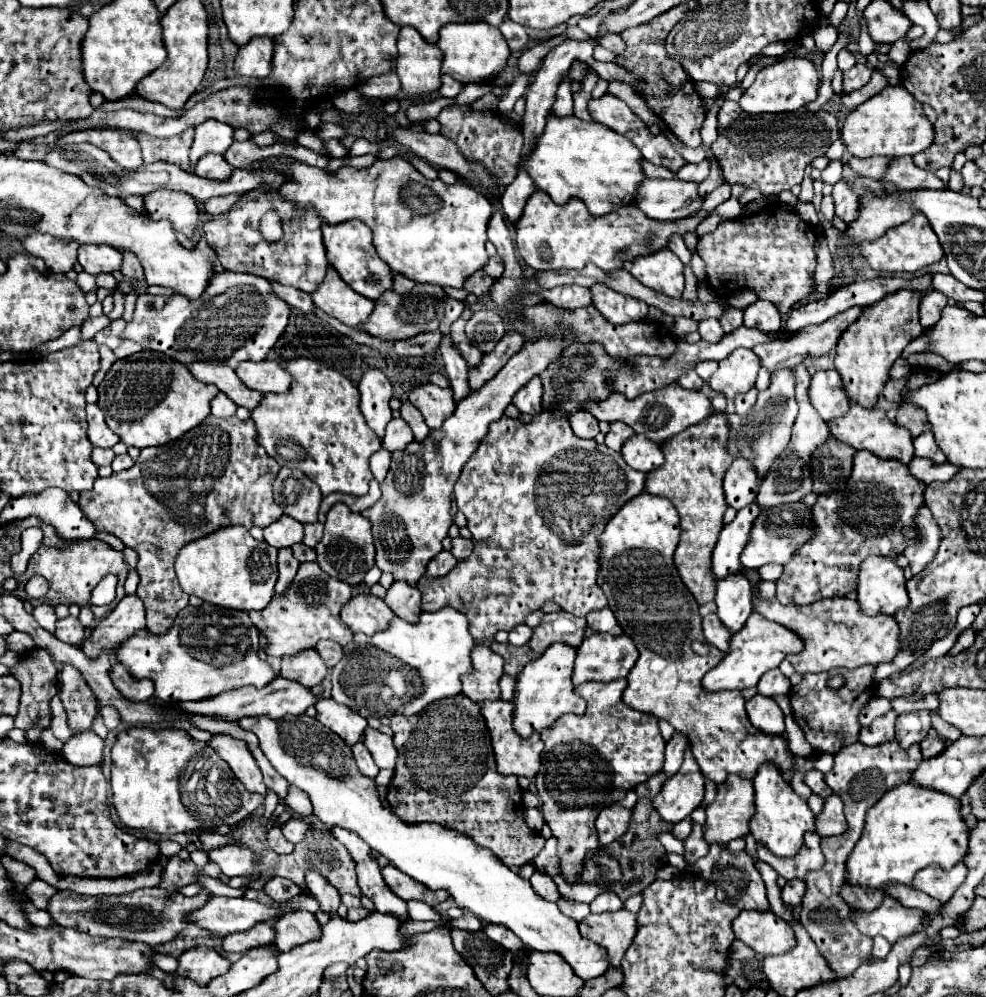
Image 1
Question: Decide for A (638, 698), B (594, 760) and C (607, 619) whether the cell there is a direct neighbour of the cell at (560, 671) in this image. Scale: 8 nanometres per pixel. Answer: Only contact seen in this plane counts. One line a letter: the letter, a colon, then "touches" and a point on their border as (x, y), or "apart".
A: apart
B: touches (570, 713)
C: apart

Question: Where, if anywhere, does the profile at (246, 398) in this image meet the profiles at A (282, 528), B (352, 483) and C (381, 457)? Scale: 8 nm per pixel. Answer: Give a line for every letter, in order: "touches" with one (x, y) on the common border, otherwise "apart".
A: apart
B: touches (258, 403)
C: apart

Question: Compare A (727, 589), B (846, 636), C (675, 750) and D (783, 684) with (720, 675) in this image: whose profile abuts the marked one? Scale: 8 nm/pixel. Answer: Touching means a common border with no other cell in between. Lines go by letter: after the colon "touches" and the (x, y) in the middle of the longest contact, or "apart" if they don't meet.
A: touches (745, 623)
B: touches (786, 628)
C: apart
D: touches (764, 673)

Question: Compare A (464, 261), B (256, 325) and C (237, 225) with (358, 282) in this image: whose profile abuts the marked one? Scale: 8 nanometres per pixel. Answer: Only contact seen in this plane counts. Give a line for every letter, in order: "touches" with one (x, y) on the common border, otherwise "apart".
A: touches (371, 239)
B: apart
C: touches (324, 243)

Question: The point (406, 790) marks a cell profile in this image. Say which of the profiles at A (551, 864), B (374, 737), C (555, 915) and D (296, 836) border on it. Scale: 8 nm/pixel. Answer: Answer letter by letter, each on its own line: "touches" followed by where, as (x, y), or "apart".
A: touches (539, 852)
B: touches (396, 752)
C: touches (452, 830)
D: apart

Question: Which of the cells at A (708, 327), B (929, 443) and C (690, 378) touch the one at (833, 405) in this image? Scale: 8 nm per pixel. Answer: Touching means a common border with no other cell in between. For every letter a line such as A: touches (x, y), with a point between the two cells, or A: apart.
A: apart
B: apart
C: apart

